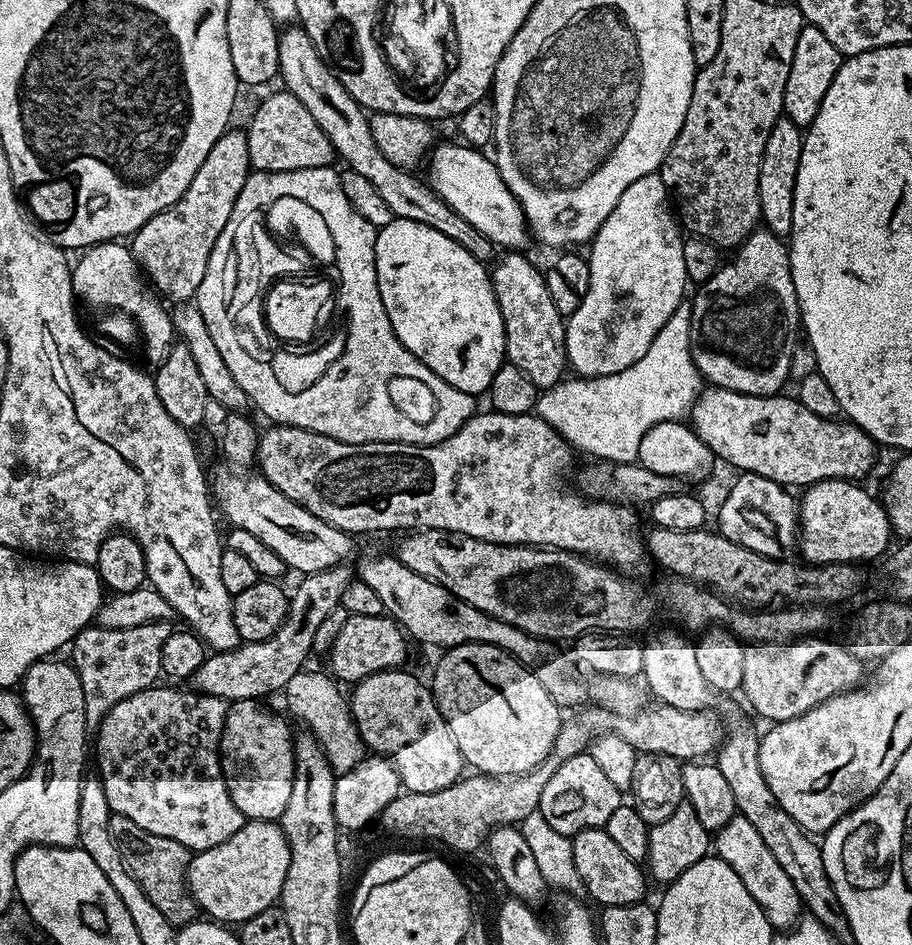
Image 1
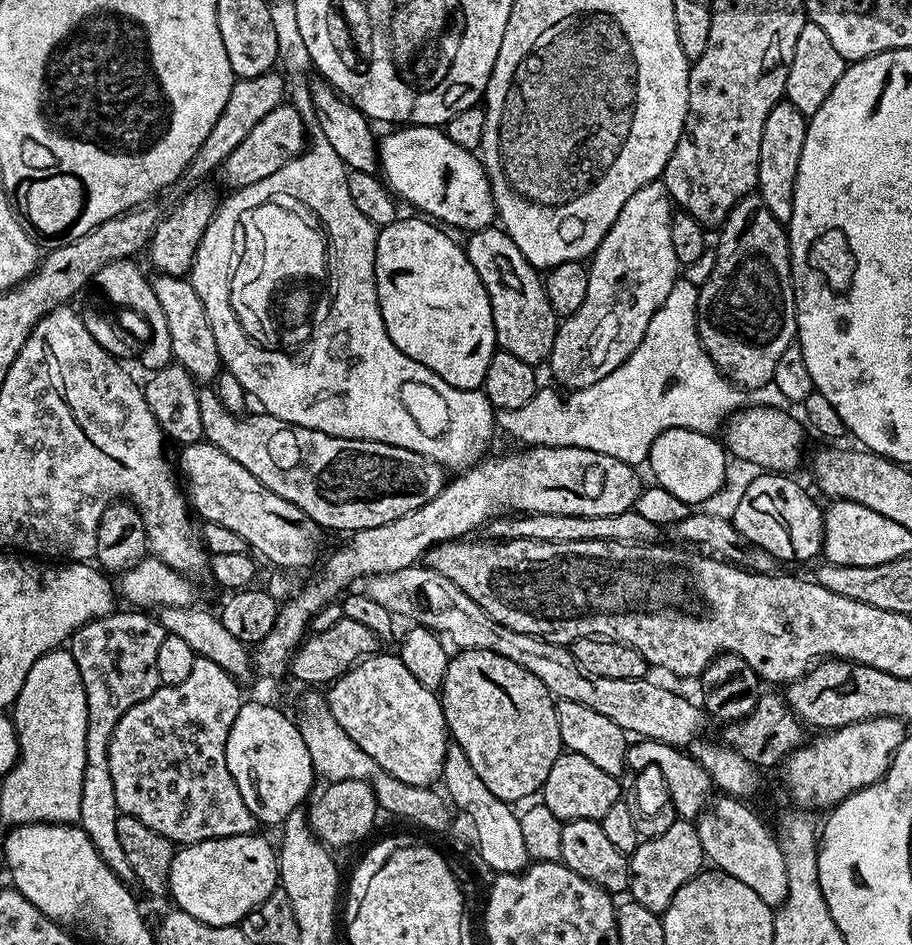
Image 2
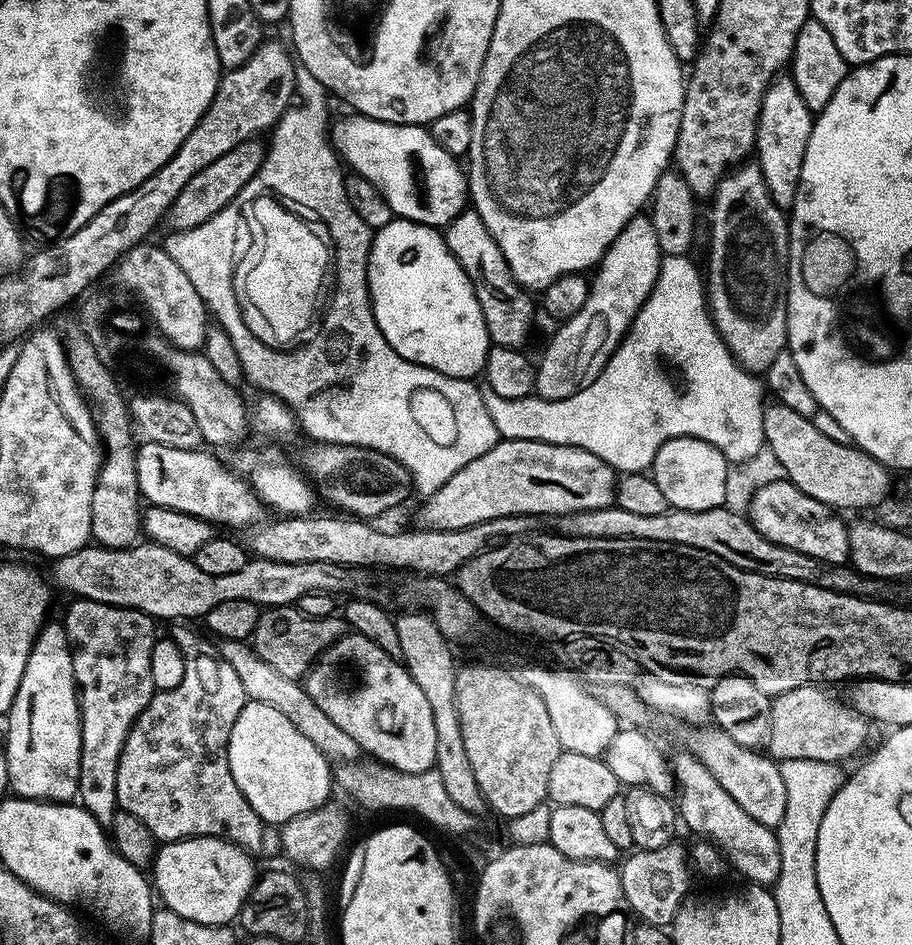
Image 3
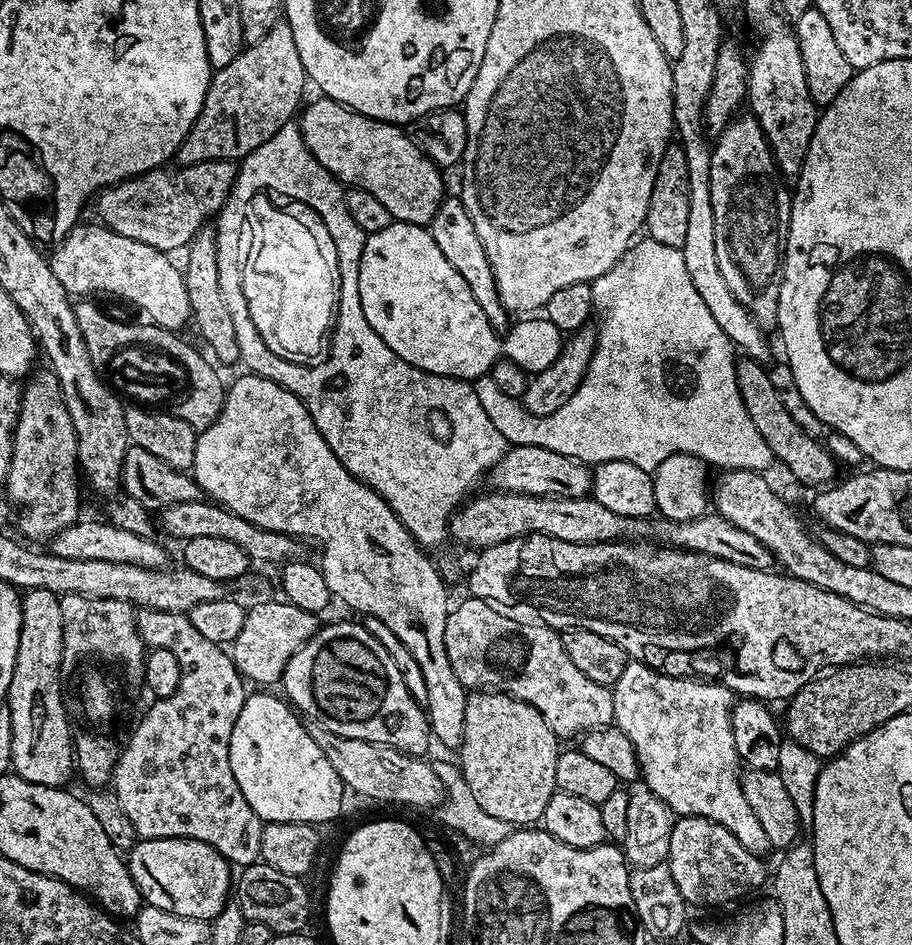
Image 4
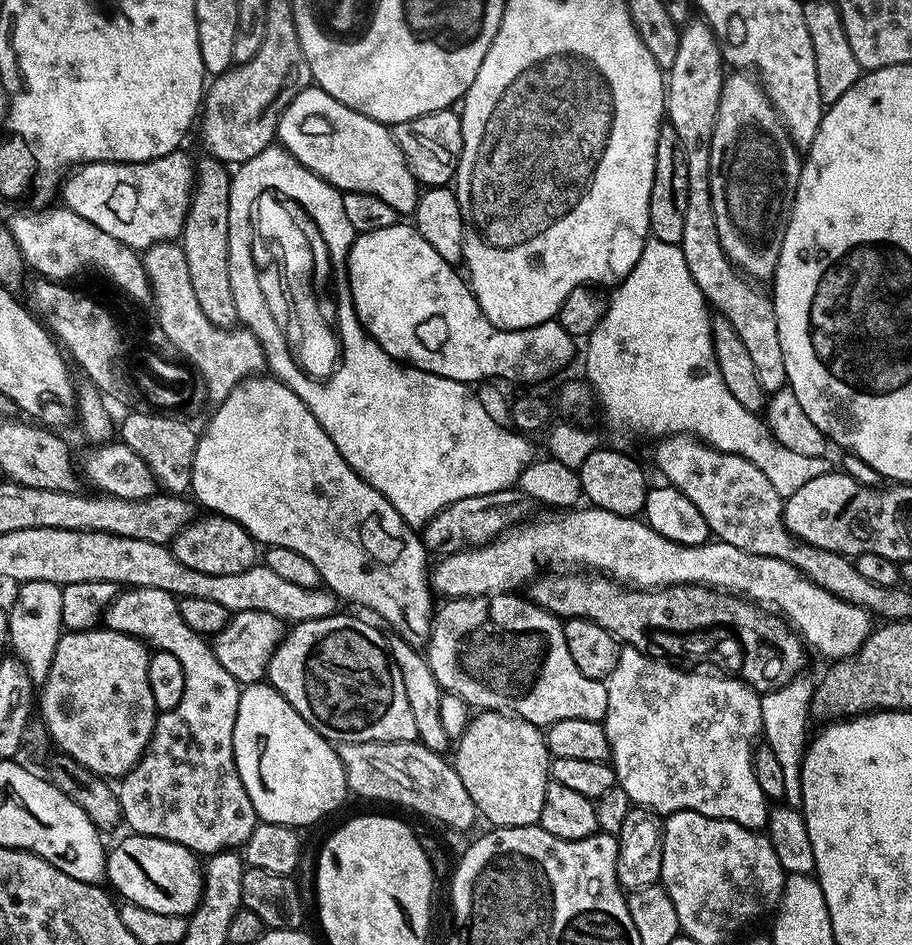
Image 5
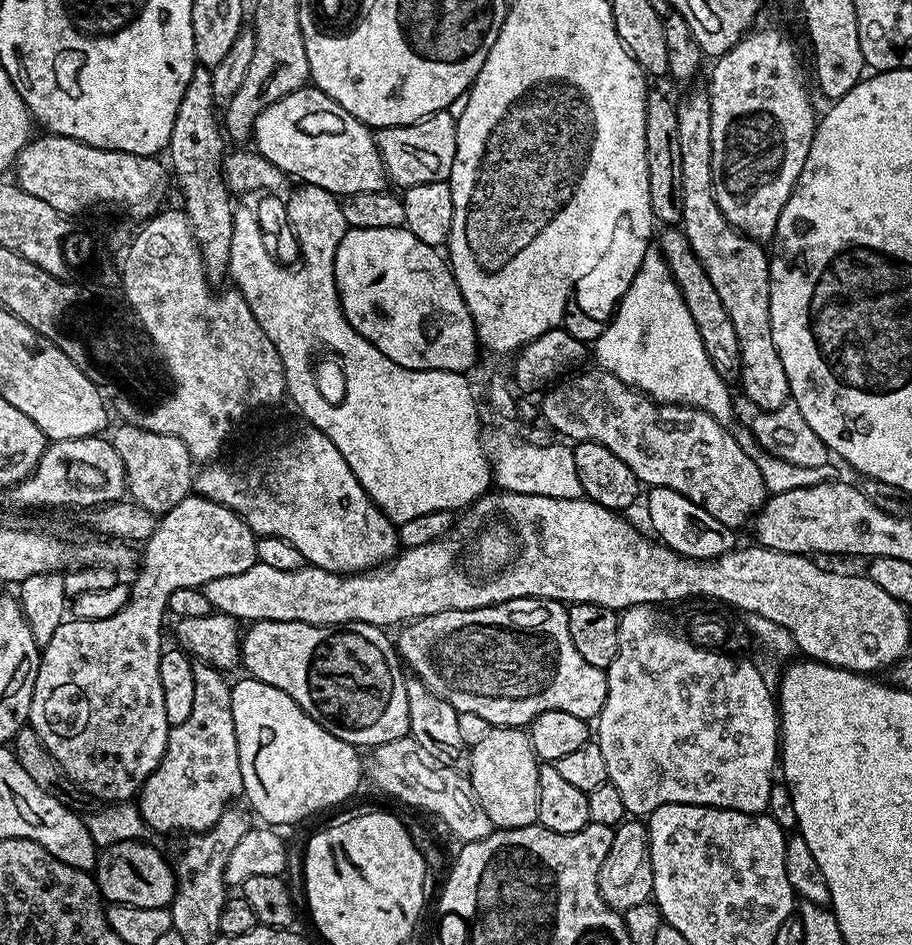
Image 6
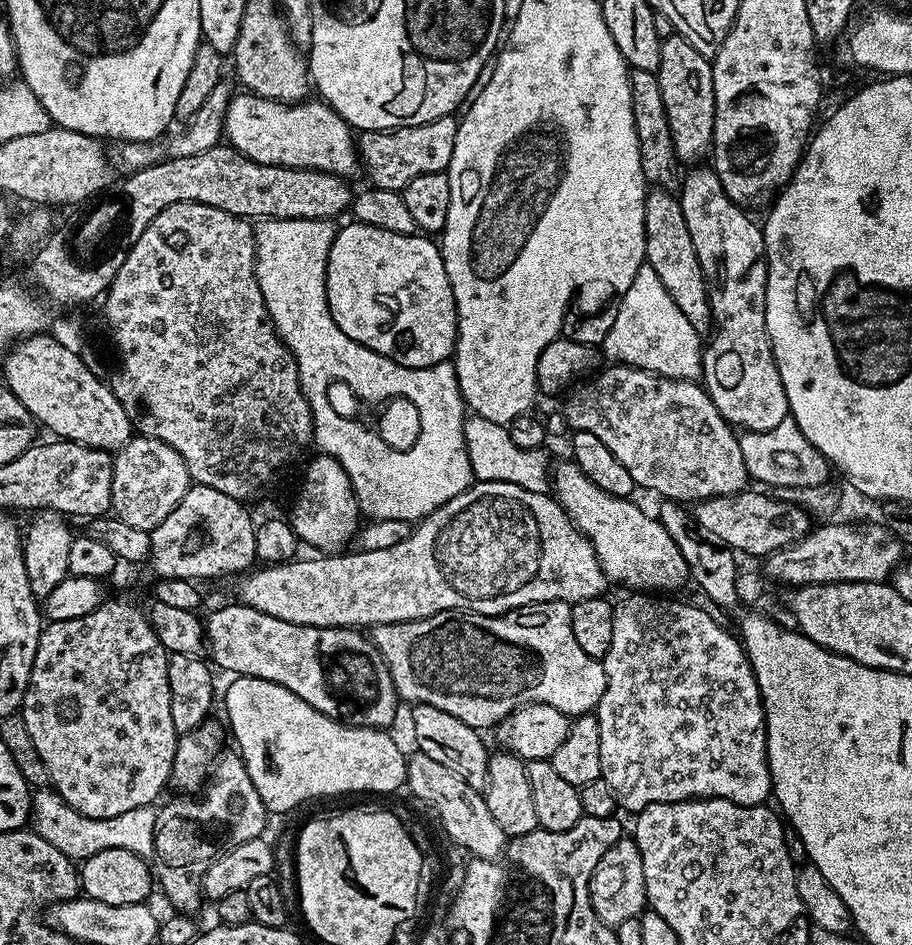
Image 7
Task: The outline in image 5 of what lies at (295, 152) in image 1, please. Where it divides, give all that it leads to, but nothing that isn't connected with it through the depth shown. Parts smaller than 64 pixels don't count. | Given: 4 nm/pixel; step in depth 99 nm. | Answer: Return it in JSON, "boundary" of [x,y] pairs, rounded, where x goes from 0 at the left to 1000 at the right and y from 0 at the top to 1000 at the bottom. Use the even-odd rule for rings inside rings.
{"boundary":[[[194,159],[160,171],[103,171],[80,177],[69,187],[64,207],[70,211],[69,219],[103,235],[107,243],[122,248],[138,260],[157,265],[196,251],[211,213],[214,189],[212,166]]]}

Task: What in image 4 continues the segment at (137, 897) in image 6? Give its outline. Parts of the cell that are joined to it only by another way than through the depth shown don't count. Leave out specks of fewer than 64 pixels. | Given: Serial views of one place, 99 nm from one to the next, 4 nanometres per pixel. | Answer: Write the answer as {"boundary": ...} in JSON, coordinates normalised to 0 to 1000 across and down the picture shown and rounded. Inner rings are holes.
{"boundary":[[[200,887],[155,888],[139,903],[138,913],[158,957],[204,971],[236,974],[257,944],[255,915],[226,891]]]}

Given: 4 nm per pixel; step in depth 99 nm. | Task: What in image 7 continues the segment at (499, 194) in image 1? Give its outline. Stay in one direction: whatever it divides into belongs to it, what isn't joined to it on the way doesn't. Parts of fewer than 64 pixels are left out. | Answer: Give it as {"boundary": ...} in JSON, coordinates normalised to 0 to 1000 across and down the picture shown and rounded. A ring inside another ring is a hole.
{"boundary":[[[255,101],[245,137],[249,151],[266,165],[284,174],[339,178],[378,188],[386,188],[390,178],[393,182],[393,152],[387,137],[362,111],[346,104],[327,110],[310,110],[307,106],[266,101]]]}

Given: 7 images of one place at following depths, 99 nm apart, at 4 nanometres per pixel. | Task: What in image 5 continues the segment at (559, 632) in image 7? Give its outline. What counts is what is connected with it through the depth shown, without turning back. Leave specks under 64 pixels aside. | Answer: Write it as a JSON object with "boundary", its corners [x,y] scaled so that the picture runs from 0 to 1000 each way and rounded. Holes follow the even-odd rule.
{"boundary":[[[549,629],[547,631],[505,631],[503,633],[491,633],[487,639],[477,644],[474,658],[474,670],[469,673],[467,683],[467,697],[476,717],[480,717],[482,727],[492,737],[507,739],[518,751],[530,751],[532,753],[558,753],[563,758],[570,758],[577,764],[589,768],[600,768],[607,764],[617,764],[620,760],[643,760],[644,762],[661,763],[667,746],[667,725],[661,720],[643,717],[634,705],[629,705],[629,696],[625,696],[625,687],[621,684],[621,671],[615,653],[601,648],[584,639],[582,635],[570,629]]]}

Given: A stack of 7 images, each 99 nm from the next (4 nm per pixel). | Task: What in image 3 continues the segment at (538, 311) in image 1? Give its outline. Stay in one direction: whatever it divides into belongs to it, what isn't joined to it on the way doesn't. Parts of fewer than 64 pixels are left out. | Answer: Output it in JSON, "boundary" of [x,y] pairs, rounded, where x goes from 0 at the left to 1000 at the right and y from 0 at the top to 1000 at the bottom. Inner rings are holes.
{"boundary":[[[513,218],[495,233],[485,246],[489,260],[498,269],[498,273],[511,286],[515,298],[520,303],[520,311],[529,324],[529,337],[533,337],[535,359],[539,364],[556,368],[576,367],[579,354],[583,351],[583,342],[590,334],[590,326],[583,323],[580,306],[564,295],[559,281],[542,252],[533,243],[529,231],[521,220]]]}

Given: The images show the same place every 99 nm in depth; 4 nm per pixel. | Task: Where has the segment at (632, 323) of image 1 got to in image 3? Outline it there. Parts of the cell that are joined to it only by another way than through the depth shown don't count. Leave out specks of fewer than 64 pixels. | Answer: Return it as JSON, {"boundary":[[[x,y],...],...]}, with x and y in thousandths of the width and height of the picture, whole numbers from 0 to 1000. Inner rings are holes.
{"boundary":[[[714,228],[696,229],[673,252],[673,256],[658,274],[648,293],[647,315],[643,324],[629,332],[629,337],[617,340],[614,347],[601,360],[592,381],[588,385],[587,418],[596,423],[615,423],[634,417],[664,387],[668,379],[680,367],[680,361],[689,351],[694,337],[705,324],[706,317],[717,307],[724,289],[726,268],[721,260],[721,248],[717,246]]]}

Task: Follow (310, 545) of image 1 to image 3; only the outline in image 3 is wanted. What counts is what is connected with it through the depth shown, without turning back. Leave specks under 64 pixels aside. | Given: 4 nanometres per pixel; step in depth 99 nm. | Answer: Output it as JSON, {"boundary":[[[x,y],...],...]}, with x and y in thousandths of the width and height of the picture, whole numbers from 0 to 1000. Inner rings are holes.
{"boundary":[[[158,468],[149,476],[149,505],[155,526],[168,538],[185,538],[228,551],[234,557],[248,554],[252,559],[271,561],[291,549],[292,535],[281,524],[276,513],[262,498],[253,499],[243,488],[228,476],[195,476],[173,468]]]}

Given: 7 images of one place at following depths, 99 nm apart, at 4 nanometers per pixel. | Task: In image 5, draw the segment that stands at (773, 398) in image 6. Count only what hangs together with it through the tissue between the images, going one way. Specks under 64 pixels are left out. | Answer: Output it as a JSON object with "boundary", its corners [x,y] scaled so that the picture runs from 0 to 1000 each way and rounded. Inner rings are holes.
{"boundary":[[[755,20],[746,30],[739,70],[730,73],[728,103],[731,130],[743,138],[743,146],[748,146],[748,159],[752,163],[752,235],[748,238],[746,263],[752,273],[752,281],[757,281],[757,294],[761,294],[777,323],[788,333],[795,334],[805,349],[809,349],[822,380],[827,382],[831,404],[836,404],[839,416],[845,417],[864,405],[851,329],[845,312],[817,292],[792,265],[779,205],[779,150],[783,146],[783,129],[787,125],[787,108],[792,104],[795,79],[794,59],[789,56],[781,29],[773,25],[771,20]]]}

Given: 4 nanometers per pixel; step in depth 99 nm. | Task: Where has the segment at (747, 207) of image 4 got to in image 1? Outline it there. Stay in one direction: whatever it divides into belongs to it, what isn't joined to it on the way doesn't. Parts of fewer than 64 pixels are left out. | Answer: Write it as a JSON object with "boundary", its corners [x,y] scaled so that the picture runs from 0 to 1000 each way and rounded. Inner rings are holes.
{"boundary":[[[841,243],[823,246],[802,268],[802,271],[804,270],[803,276],[799,279],[798,276],[791,278],[789,285],[773,301],[766,302],[762,306],[763,314],[758,314],[757,317],[759,323],[759,331],[757,332],[757,375],[761,379],[761,387],[777,407],[805,413],[809,417],[818,417],[819,419],[850,419],[859,412],[855,410],[860,405],[865,405],[864,388],[866,387],[866,379],[871,367],[868,346],[874,346],[877,343],[877,325],[871,307],[871,294],[868,293],[868,283],[864,276],[864,263],[865,259],[856,251],[850,250],[848,246]]]}

